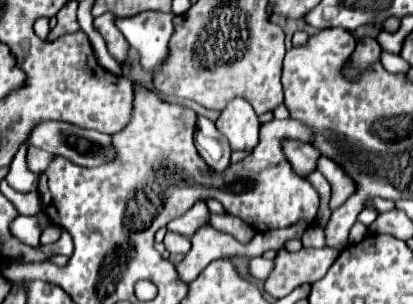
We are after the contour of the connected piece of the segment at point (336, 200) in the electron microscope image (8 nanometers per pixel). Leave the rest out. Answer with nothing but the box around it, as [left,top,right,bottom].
[317,157,353,211]

